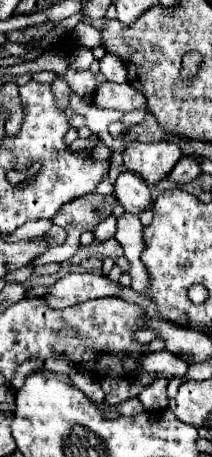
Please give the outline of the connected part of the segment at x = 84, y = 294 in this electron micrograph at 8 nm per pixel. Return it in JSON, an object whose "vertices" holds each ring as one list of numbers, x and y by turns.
{"vertices":[[66,274,52,286,48,286,48,294,42,300,52,310,62,310,92,298,104,296,120,296,120,286,106,276,94,274]]}

